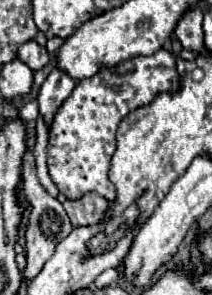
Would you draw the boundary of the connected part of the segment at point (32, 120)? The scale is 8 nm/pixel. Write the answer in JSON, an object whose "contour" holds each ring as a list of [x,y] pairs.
{"contour":[[[36,98],[26,102],[20,108],[20,114],[22,114],[22,118],[26,120],[26,126],[28,126],[28,152],[24,156],[24,198],[30,204],[30,218],[28,218],[28,224],[26,224],[26,258],[28,258],[28,266],[24,270],[24,276],[26,278],[36,278],[38,272],[42,270],[42,266],[46,264],[46,260],[54,254],[56,244],[60,240],[64,240],[72,232],[72,224],[70,224],[70,218],[68,218],[62,202],[52,198],[42,188],[42,184],[38,182],[38,176],[36,176],[34,158],[32,158],[32,148],[34,148],[34,142],[36,142],[34,126],[36,126],[36,118],[38,118],[38,102],[36,102]]]}

